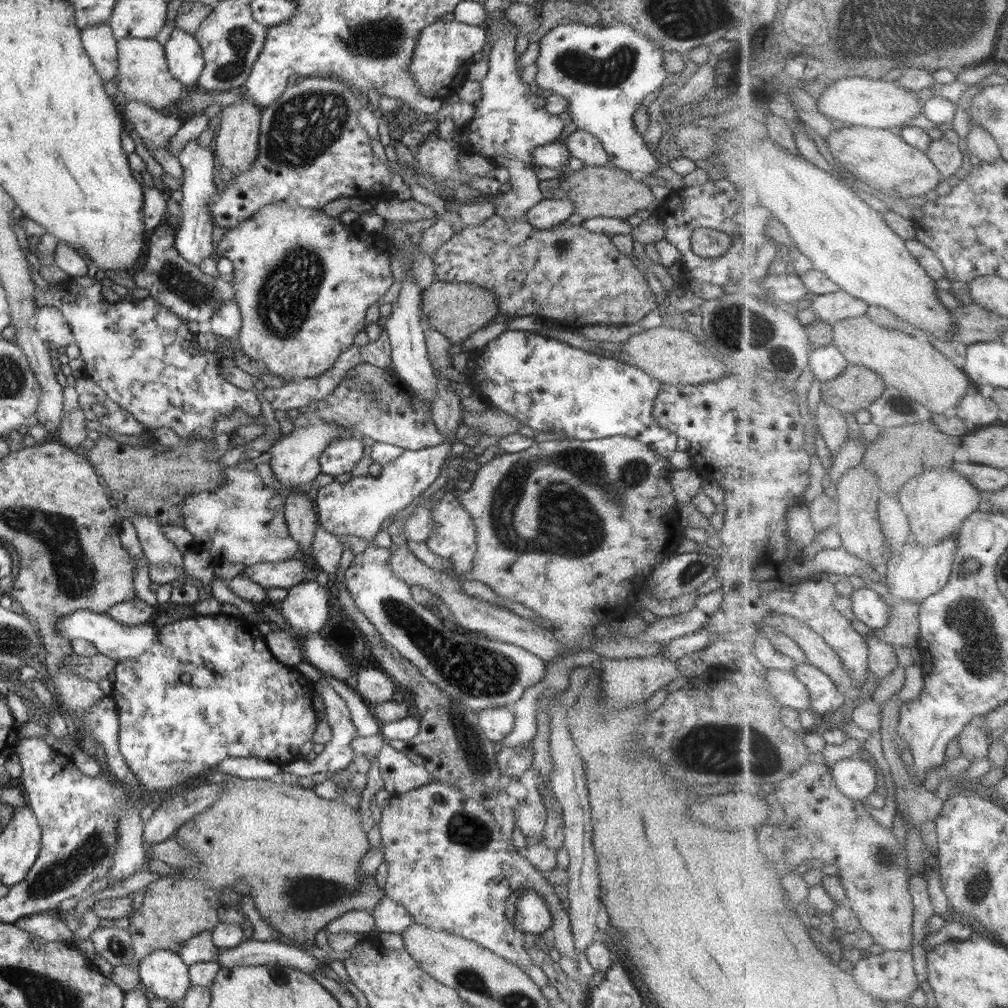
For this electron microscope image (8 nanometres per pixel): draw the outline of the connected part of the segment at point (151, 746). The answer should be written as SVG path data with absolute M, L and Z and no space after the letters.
M196 614L185 619L180 618L159 628L157 641L144 654L138 654L136 658L117 661L110 695L115 700L119 714L119 751L150 800L156 802L164 795L171 793L172 790L201 783L202 778L216 771L222 760L253 758L282 765L301 758L300 746L311 740L318 723L316 710L313 708L313 694L316 685L295 668L288 667L272 655L266 644L265 635L255 625L256 623L243 616L233 617L225 614Z

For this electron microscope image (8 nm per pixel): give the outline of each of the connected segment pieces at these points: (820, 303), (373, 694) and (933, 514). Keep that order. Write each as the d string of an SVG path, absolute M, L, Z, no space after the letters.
M841 289L833 293L816 296L810 307L820 320L835 325L845 318L868 315L870 305L866 300Z
M377 667L360 668L355 678L358 694L370 705L392 701L392 695L399 689L390 676Z
M946 468L913 479L898 493L914 530L912 544L934 547L962 532L966 520L980 508L984 491L954 468Z

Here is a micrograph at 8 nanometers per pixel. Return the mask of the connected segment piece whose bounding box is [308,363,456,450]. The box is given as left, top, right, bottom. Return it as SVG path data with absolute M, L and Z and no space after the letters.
M368 363L357 364L354 368L351 368L344 380L332 391L332 394L322 400L310 403L308 410L316 414L322 421L334 423L334 425L346 429L346 431L352 433L354 438L363 439L366 436L376 442L405 448L405 450L422 450L444 444L444 442L453 444L456 440L456 434L444 437L438 431L438 427L431 420L431 409L428 409L428 404L417 399L410 387L402 385L396 374L387 373L383 368Z

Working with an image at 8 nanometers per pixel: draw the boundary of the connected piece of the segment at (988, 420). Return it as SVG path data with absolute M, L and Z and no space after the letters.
M978 392L975 396L964 397L953 414L964 419L970 428L975 426L984 428L988 424L1000 422L1000 411L1002 407L992 397L982 397L982 394Z

